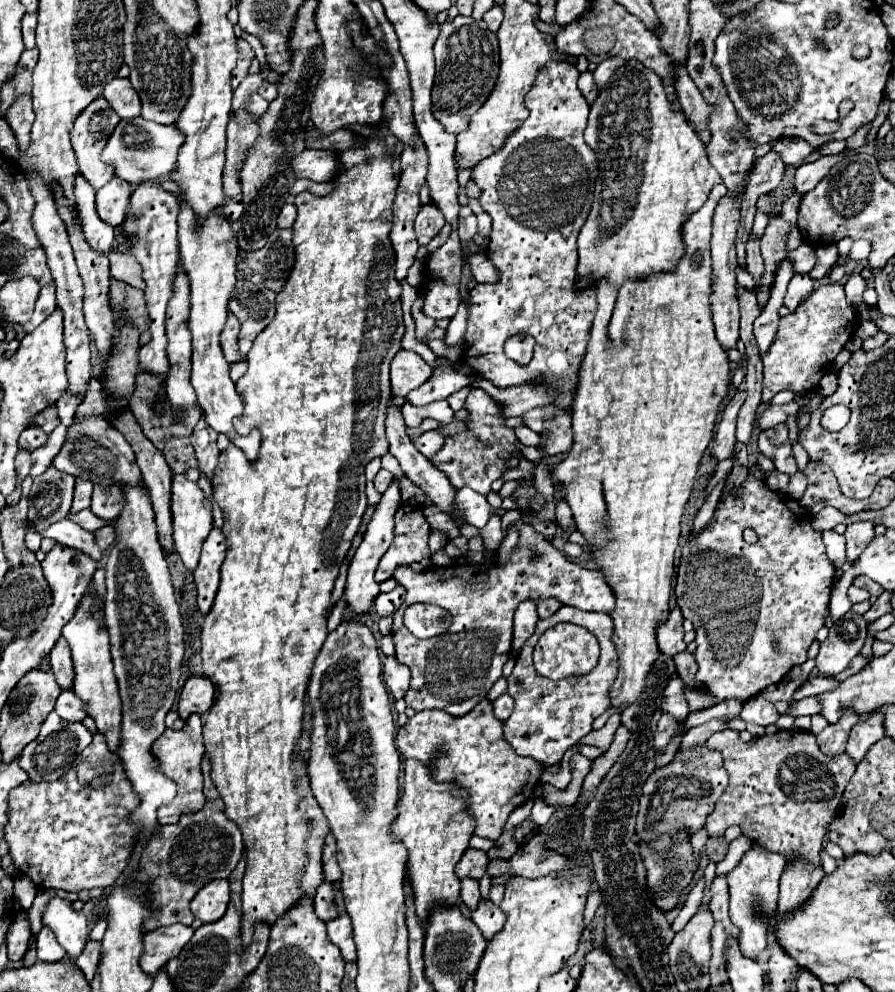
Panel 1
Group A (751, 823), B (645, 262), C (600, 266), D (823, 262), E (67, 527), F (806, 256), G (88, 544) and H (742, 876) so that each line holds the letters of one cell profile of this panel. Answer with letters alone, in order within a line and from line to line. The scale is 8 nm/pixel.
A
B C
D
E G
F
H

